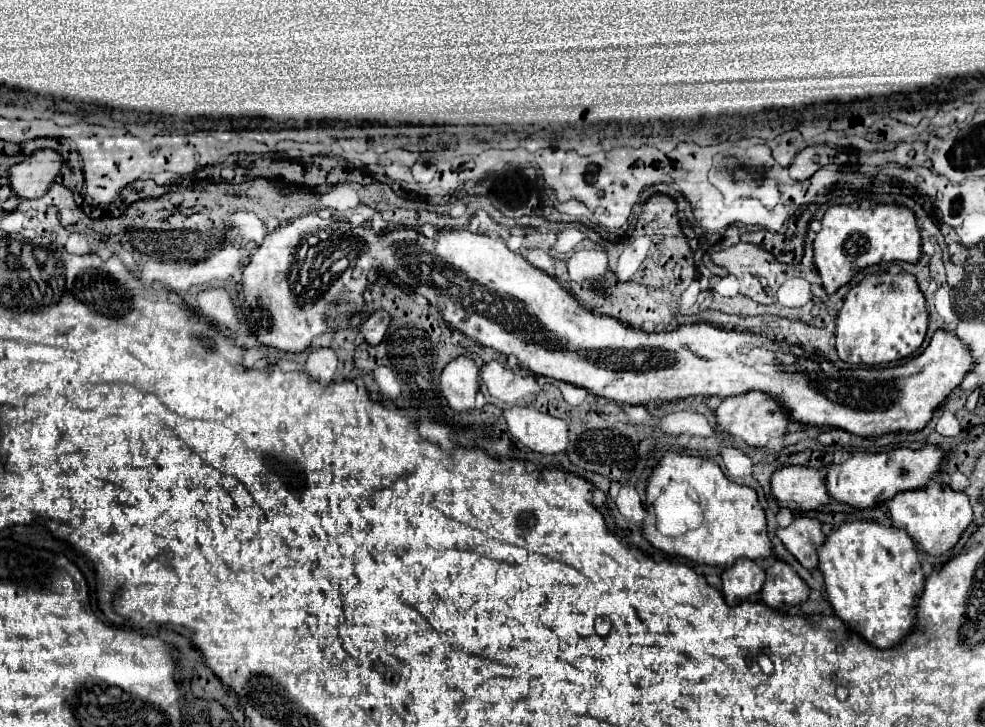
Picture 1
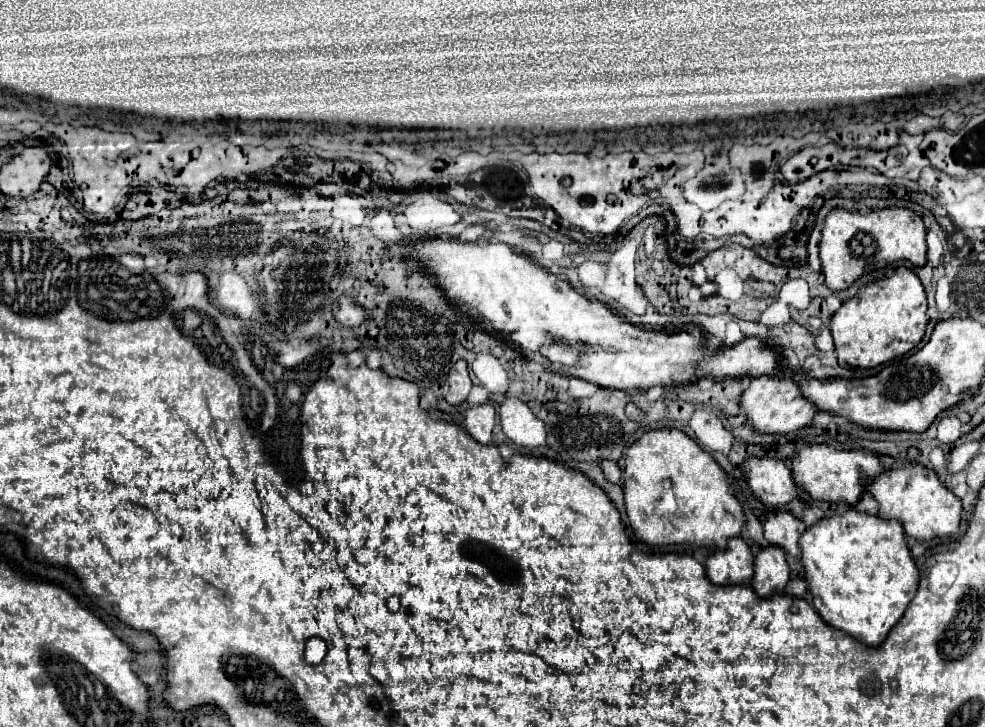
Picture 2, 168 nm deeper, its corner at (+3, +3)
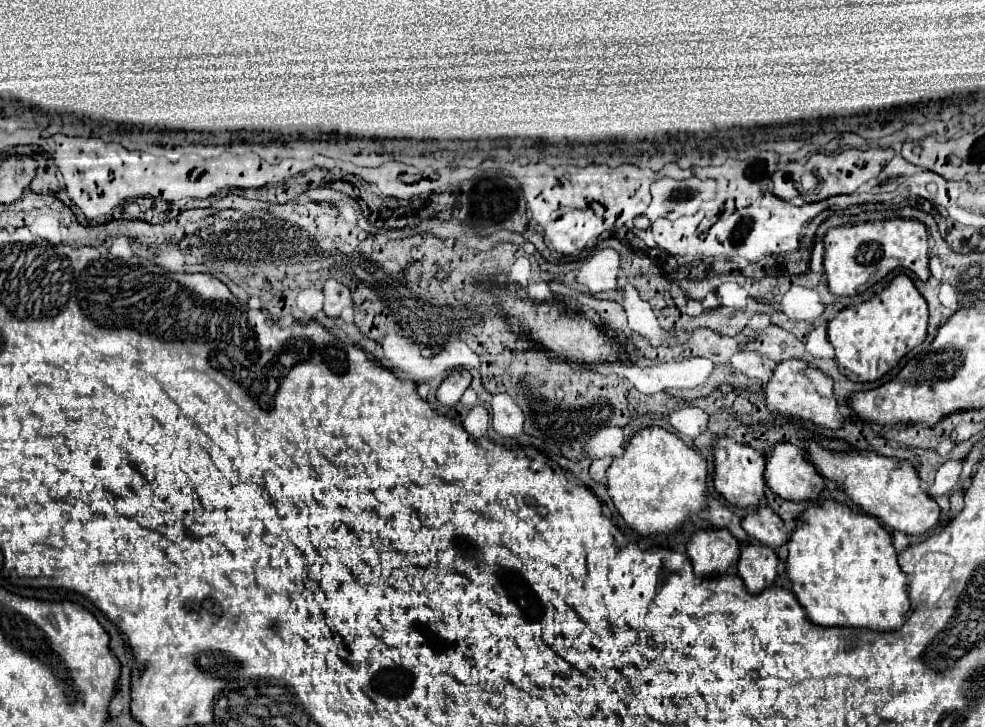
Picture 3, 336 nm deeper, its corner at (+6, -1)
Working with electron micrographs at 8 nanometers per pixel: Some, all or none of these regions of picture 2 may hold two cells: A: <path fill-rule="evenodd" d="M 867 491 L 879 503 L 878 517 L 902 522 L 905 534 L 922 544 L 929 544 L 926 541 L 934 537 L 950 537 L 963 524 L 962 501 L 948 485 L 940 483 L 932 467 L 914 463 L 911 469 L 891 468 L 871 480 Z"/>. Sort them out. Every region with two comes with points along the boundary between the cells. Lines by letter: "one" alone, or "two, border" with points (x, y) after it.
A: one

